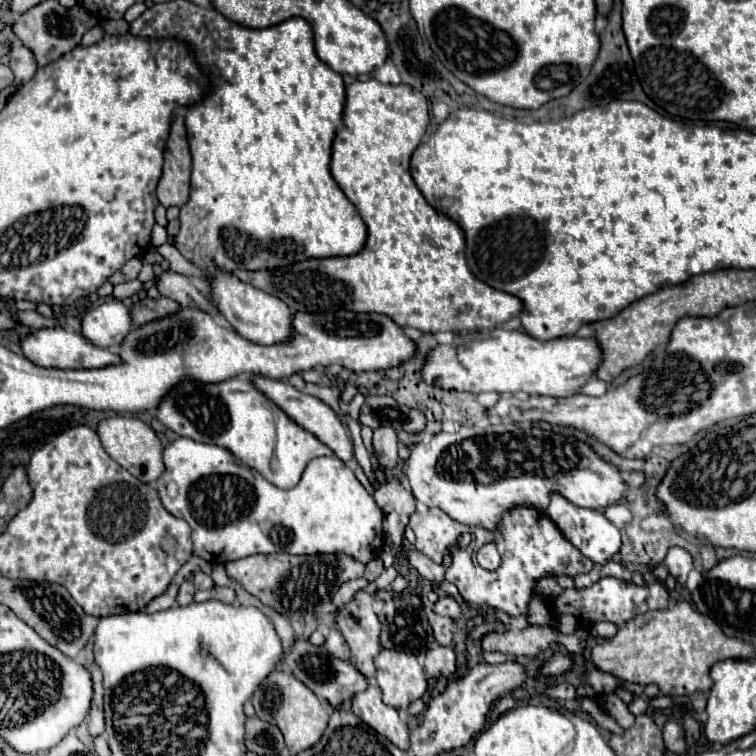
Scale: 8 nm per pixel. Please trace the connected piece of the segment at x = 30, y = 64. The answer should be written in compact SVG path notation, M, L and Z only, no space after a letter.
M12 43L10 45L10 69L16 75L14 87L20 87L20 85L28 83L34 77L36 67L38 65L36 65L34 53L26 45L22 45L22 43Z

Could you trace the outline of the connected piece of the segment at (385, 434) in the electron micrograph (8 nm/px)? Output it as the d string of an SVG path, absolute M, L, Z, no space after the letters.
M392 427L374 429L374 453L382 469L392 469L398 463L398 437Z

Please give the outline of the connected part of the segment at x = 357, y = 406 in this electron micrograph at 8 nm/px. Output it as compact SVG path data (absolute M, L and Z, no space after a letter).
M358 393L348 404L342 404L341 409L349 414L353 419L358 421L359 413L362 405L364 404L365 396Z

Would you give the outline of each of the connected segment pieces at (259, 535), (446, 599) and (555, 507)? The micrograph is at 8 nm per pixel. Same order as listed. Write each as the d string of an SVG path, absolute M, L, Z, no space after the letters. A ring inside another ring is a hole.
M178 437L164 449L164 473L156 481L160 501L168 513L184 519L192 529L194 555L202 557L212 565L236 561L256 553L292 553L292 555L316 555L316 553L344 553L360 563L376 559L384 545L382 537L382 511L378 509L374 497L354 479L350 467L338 457L316 457L312 459L300 483L294 489L278 489L258 471L240 465L236 457L218 445L198 443L188 437ZM174 481L178 485L178 495L170 497L166 485Z
M440 595L440 599L432 605L432 609L438 613L438 615L462 615L460 611L460 605L450 597L450 595Z
M552 495L550 507L546 509L546 515L556 523L556 527L562 531L562 535L588 559L592 559L594 563L606 563L608 559L614 557L614 553L618 553L622 539L620 539L620 531L598 511L598 509L582 509L572 505L570 501L566 501L562 495Z

